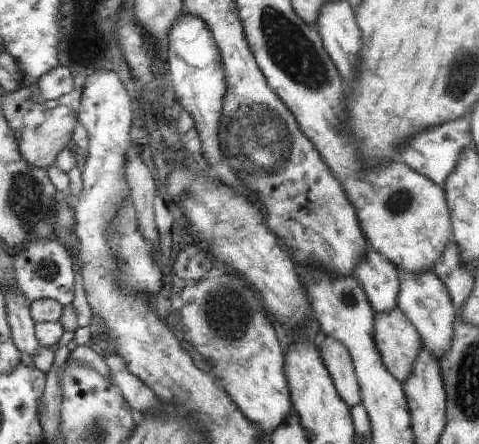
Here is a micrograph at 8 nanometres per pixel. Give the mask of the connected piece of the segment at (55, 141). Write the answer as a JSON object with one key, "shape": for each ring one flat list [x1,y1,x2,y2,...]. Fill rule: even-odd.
{"shape":[[58,105,45,112,47,118,40,127,23,129,20,147,33,166,48,170,56,165,59,155,74,140,82,121,75,109,65,105]]}

